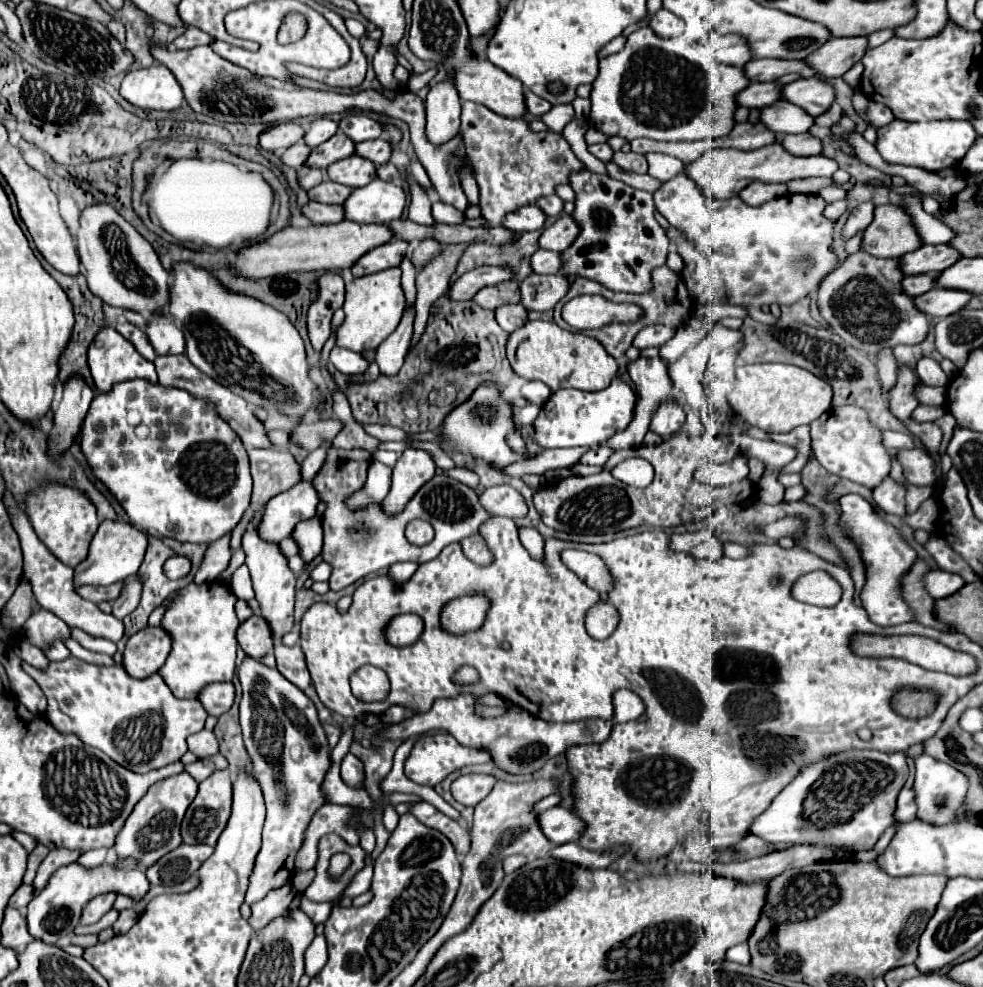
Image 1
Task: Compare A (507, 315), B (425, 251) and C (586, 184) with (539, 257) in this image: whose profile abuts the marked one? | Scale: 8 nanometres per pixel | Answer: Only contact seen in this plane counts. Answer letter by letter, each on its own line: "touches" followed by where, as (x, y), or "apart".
A: apart
B: apart
C: touches (561, 263)

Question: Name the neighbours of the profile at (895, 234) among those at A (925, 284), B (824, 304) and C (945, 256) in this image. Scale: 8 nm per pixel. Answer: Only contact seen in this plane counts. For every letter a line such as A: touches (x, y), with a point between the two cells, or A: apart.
A: apart
B: touches (877, 257)
C: touches (911, 250)

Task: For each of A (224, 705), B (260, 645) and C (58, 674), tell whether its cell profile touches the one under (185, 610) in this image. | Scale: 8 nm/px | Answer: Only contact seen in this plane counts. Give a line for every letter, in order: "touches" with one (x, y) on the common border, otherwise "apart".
A: touches (210, 683)
B: touches (235, 633)
C: touches (172, 690)

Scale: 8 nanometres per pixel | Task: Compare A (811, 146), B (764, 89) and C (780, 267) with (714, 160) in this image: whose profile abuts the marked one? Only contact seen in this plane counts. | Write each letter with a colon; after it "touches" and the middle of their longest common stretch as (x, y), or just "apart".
A: touches (795, 154)
B: apart
C: touches (702, 191)

